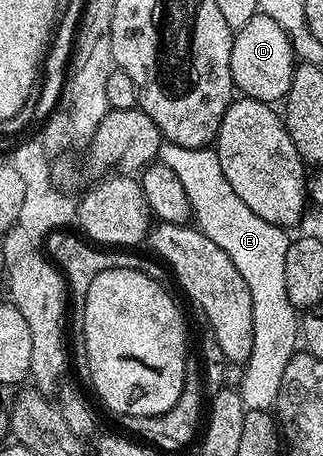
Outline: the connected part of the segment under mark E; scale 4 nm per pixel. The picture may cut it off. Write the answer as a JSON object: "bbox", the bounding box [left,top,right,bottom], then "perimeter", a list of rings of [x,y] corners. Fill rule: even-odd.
{"bbox":[159,141,299,411],"perimeter":[[[165,141],[161,144],[159,162],[170,169],[175,169],[179,181],[183,181],[183,189],[187,189],[189,194],[193,210],[192,222],[198,231],[211,237],[211,241],[215,241],[215,245],[219,245],[219,249],[223,249],[223,253],[231,257],[231,261],[235,261],[235,269],[239,269],[247,290],[251,293],[251,318],[255,338],[251,345],[251,357],[243,365],[242,371],[245,372],[242,373],[241,384],[239,384],[243,405],[246,411],[269,411],[276,408],[279,385],[283,385],[283,369],[287,369],[287,361],[299,347],[299,311],[291,305],[287,297],[287,273],[283,273],[287,262],[287,249],[291,242],[290,236],[285,236],[288,235],[286,228],[276,227],[263,221],[263,217],[251,213],[251,209],[243,205],[242,199],[235,194],[235,189],[231,189],[231,181],[223,177],[223,165],[219,165],[216,150],[209,147],[184,147]]]}

